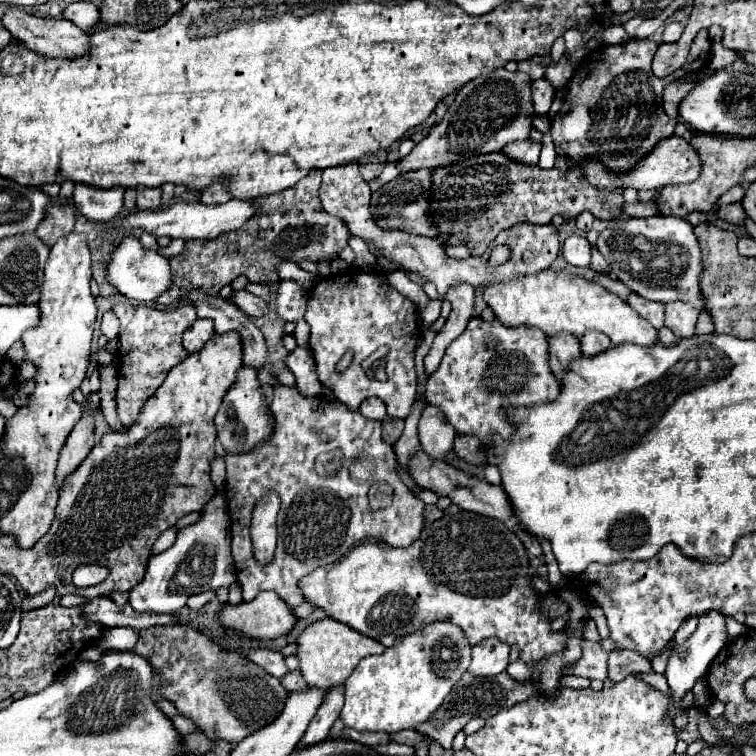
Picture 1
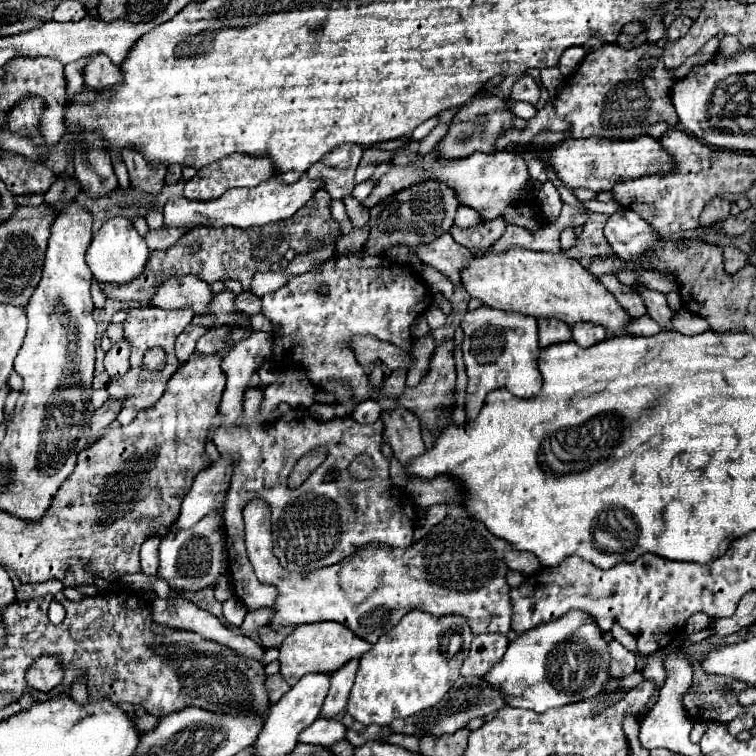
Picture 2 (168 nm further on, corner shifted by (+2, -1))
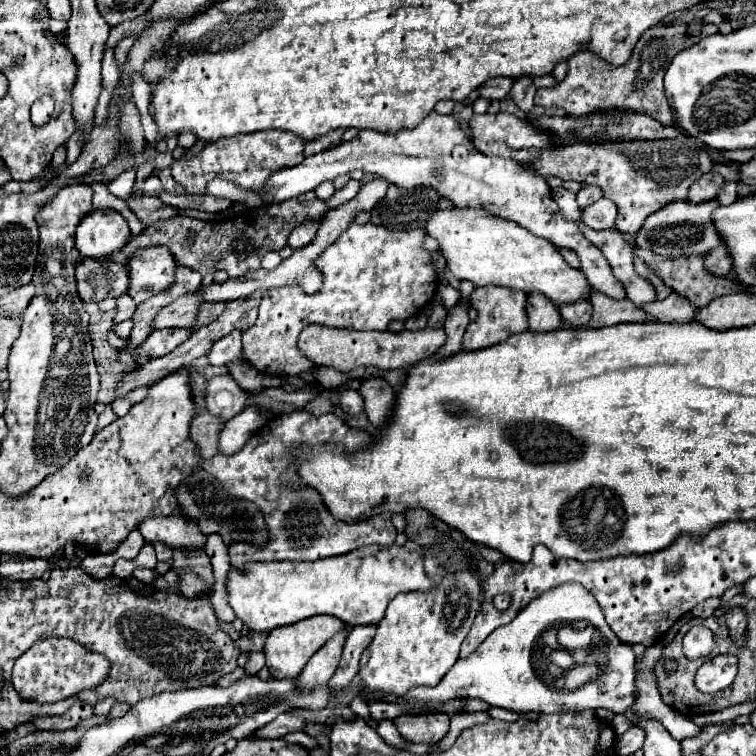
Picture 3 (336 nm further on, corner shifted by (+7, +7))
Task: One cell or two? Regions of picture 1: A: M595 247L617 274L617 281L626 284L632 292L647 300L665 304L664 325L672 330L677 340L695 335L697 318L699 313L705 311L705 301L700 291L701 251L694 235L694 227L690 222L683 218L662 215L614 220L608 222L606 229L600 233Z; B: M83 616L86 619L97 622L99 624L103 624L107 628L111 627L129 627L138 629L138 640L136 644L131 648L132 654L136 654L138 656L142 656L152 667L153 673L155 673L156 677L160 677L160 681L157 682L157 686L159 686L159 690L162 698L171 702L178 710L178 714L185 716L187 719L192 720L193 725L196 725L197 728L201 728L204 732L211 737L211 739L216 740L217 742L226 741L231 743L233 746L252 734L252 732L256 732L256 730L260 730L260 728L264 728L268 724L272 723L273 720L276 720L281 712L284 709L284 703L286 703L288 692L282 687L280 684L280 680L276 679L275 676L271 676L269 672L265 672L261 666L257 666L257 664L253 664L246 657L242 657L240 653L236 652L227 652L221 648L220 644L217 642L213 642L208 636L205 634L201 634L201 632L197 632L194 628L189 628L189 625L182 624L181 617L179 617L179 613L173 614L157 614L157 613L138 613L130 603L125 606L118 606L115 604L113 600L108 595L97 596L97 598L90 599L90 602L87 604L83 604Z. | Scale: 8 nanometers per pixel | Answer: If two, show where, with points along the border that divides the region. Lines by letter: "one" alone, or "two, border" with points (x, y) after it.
A: two, border (665, 304), (684, 301), (691, 305), (698, 313)
B: two, border (181, 624), (154, 625), (139, 630)

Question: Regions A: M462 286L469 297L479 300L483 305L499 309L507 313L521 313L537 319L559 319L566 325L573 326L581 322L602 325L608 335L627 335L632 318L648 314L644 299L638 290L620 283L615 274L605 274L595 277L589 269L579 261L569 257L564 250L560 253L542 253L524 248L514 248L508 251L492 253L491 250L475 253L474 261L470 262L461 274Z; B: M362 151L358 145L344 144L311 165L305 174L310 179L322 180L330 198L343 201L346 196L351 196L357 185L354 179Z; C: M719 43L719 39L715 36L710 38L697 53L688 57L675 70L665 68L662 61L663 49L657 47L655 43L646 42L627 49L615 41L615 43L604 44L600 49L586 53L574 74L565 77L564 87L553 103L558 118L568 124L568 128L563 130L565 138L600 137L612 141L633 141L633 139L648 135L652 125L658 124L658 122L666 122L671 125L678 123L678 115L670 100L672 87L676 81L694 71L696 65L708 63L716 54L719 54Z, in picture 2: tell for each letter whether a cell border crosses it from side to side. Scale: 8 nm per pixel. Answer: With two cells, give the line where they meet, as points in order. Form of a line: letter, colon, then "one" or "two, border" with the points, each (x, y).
A: two, border (597, 277), (599, 282), (633, 317)
B: one
C: one

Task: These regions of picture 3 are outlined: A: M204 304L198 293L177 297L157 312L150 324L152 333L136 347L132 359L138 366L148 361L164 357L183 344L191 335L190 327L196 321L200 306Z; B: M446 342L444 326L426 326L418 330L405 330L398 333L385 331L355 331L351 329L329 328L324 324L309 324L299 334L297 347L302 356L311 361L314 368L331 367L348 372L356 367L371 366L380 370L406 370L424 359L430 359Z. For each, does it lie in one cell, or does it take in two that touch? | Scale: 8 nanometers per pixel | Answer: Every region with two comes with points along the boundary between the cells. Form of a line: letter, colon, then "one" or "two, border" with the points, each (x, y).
A: two, border (189, 328), (170, 327), (153, 330)
B: one

